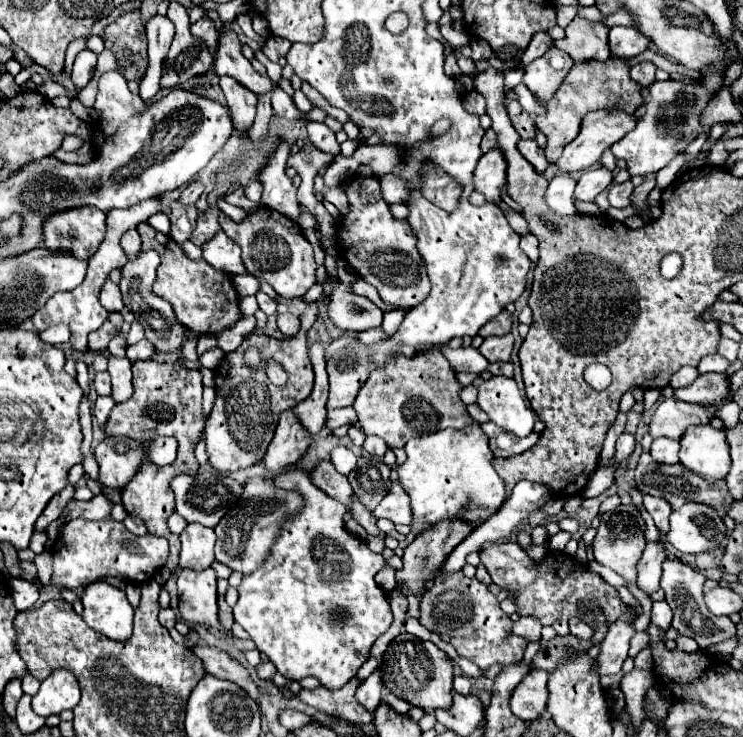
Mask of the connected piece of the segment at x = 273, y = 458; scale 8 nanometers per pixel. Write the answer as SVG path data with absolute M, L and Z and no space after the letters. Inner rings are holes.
M285 410L279 418L275 438L271 440L263 464L267 470L281 470L289 464L297 464L307 448L311 446L313 436L303 428L293 410Z

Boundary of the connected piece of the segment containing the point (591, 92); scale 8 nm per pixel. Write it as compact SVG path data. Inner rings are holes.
M609 58L607 62L583 62L583 64L575 64L567 78L563 80L563 86L555 92L555 98L551 98L551 102L545 104L547 114L543 118L535 118L537 128L547 136L547 148L545 148L545 156L547 162L553 164L563 146L569 144L577 134L579 134L579 126L581 120L587 112L593 110L613 110L613 108L621 108L627 112L635 112L639 110L639 106L643 104L641 98L641 86L637 86L631 78L629 78L629 64L627 60L621 58Z

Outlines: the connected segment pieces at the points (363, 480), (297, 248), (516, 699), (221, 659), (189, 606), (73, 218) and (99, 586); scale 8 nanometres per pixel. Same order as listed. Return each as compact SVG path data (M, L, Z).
M361 456L357 466L351 470L349 482L355 496L367 510L373 510L391 490L389 474L391 468L383 460L373 456Z
M261 206L255 212L249 212L239 224L227 218L227 214L219 212L219 224L231 240L239 242L247 274L265 280L279 296L301 298L315 284L317 264L313 260L313 248L303 236L301 226L291 218L279 214L277 210Z
M531 668L527 676L519 682L511 696L511 712L521 720L535 720L545 712L547 706L547 670Z
M195 646L193 654L199 654L199 660L203 662L205 672L239 684L255 702L259 702L259 690L239 660L229 656L225 650L213 648L213 646Z
M183 568L177 578L177 590L179 590L179 612L189 626L201 624L223 630L223 626L217 620L217 574L213 568L207 568L203 572Z
M79 206L55 212L43 222L43 246L65 250L75 258L87 260L99 248L105 234L105 212L95 206Z
M99 580L85 586L81 600L85 608L83 620L87 626L111 640L131 638L133 608L125 596L125 590Z

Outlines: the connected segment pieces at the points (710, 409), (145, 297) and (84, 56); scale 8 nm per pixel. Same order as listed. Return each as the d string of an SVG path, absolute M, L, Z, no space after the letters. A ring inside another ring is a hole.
M665 398L653 412L649 434L653 438L665 436L671 440L679 440L683 436L683 428L693 424L709 424L709 418L719 408L721 406L697 406L681 402L677 398Z
M143 252L137 258L131 258L125 266L123 266L123 278L121 278L121 294L123 294L123 302L125 306L135 314L135 320L143 326L145 330L145 338L155 346L157 354L167 354L167 352L177 352L183 338L185 338L185 328L181 326L181 322L175 318L173 308L167 300L159 298L157 294L153 294L151 286L155 282L155 270L159 266L159 256L155 252Z
M81 50L75 58L75 64L73 64L73 74L71 74L71 80L77 88L83 88L87 86L87 82L91 80L93 76L93 70L95 70L95 62L97 62L97 56L95 52L91 50Z

